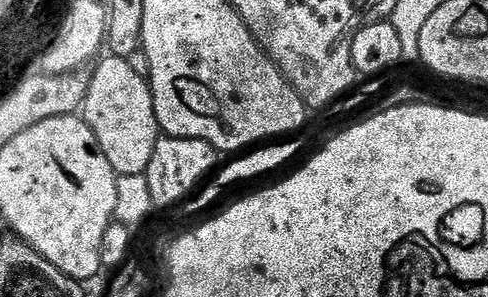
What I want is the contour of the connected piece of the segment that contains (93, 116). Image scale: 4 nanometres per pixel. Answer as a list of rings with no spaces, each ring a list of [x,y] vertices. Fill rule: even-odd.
[[[109,55],[92,68],[83,118],[91,133],[95,133],[95,141],[99,141],[103,157],[111,161],[111,169],[115,169],[117,175],[145,174],[159,138],[155,101],[149,80],[139,77],[127,59]]]

